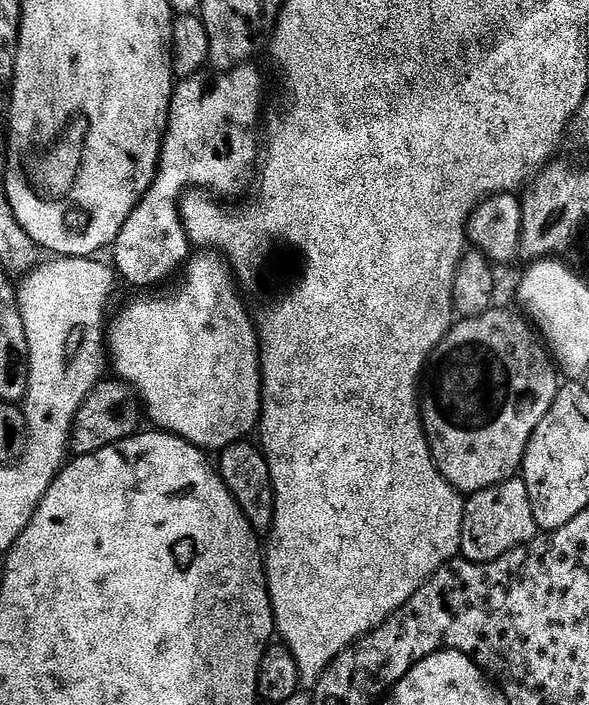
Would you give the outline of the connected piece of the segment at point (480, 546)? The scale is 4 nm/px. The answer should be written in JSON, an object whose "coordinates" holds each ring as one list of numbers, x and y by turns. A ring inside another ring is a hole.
{"coordinates":[[509,478,467,497,464,505,466,517,466,539,462,552,469,560,483,562,497,560,513,548,528,546,538,535,534,510,536,505,530,498,530,490,523,478]]}

